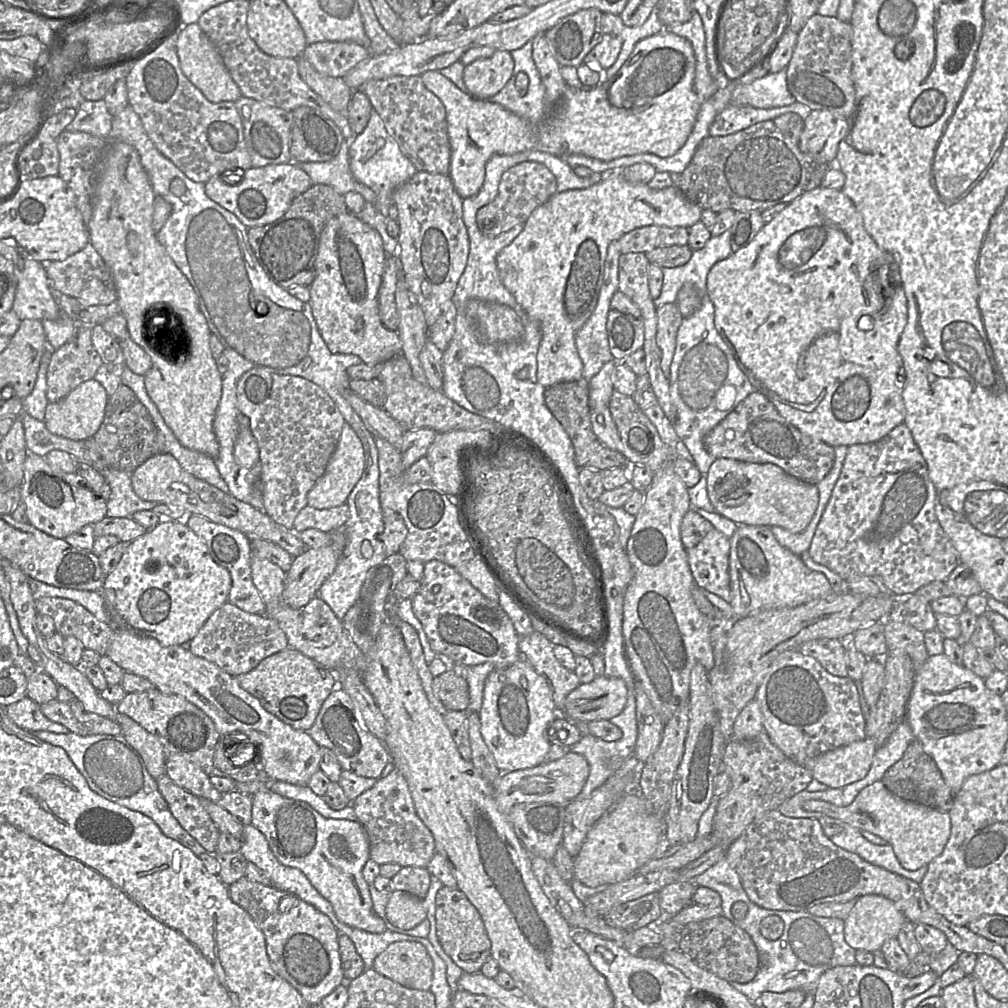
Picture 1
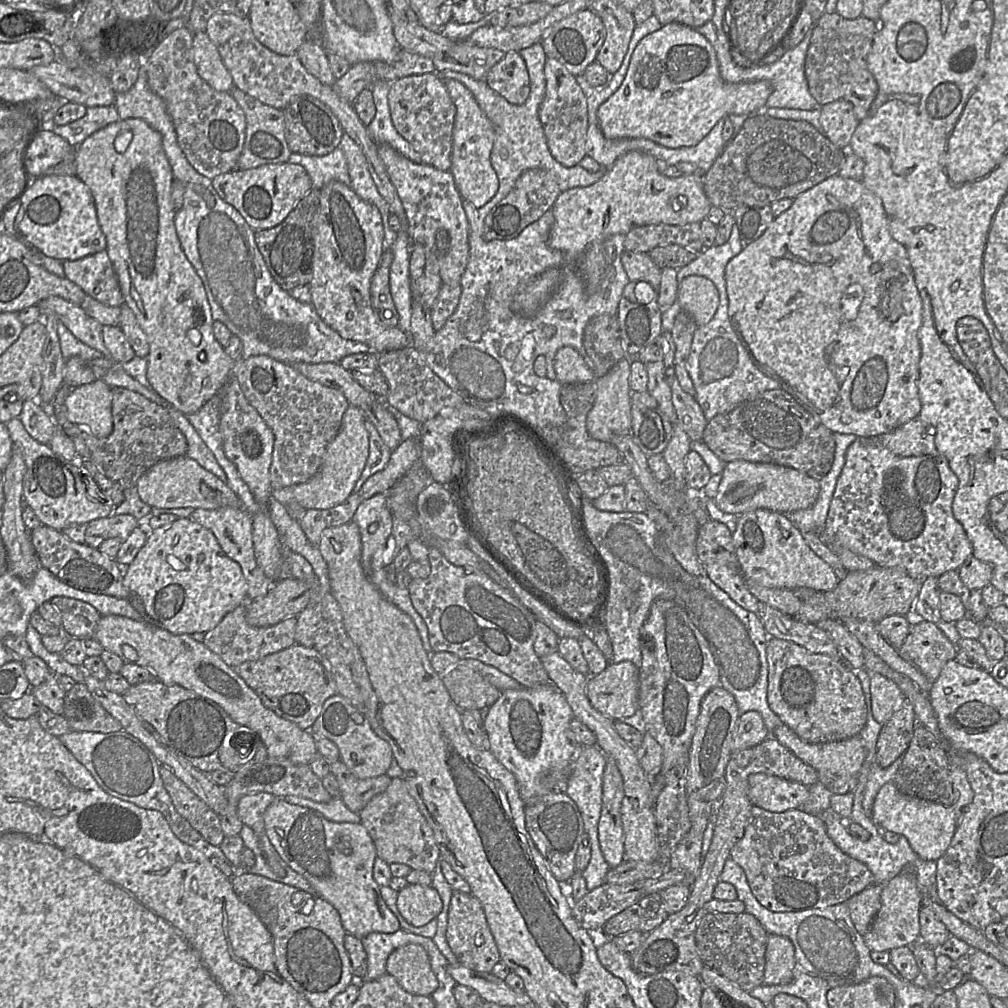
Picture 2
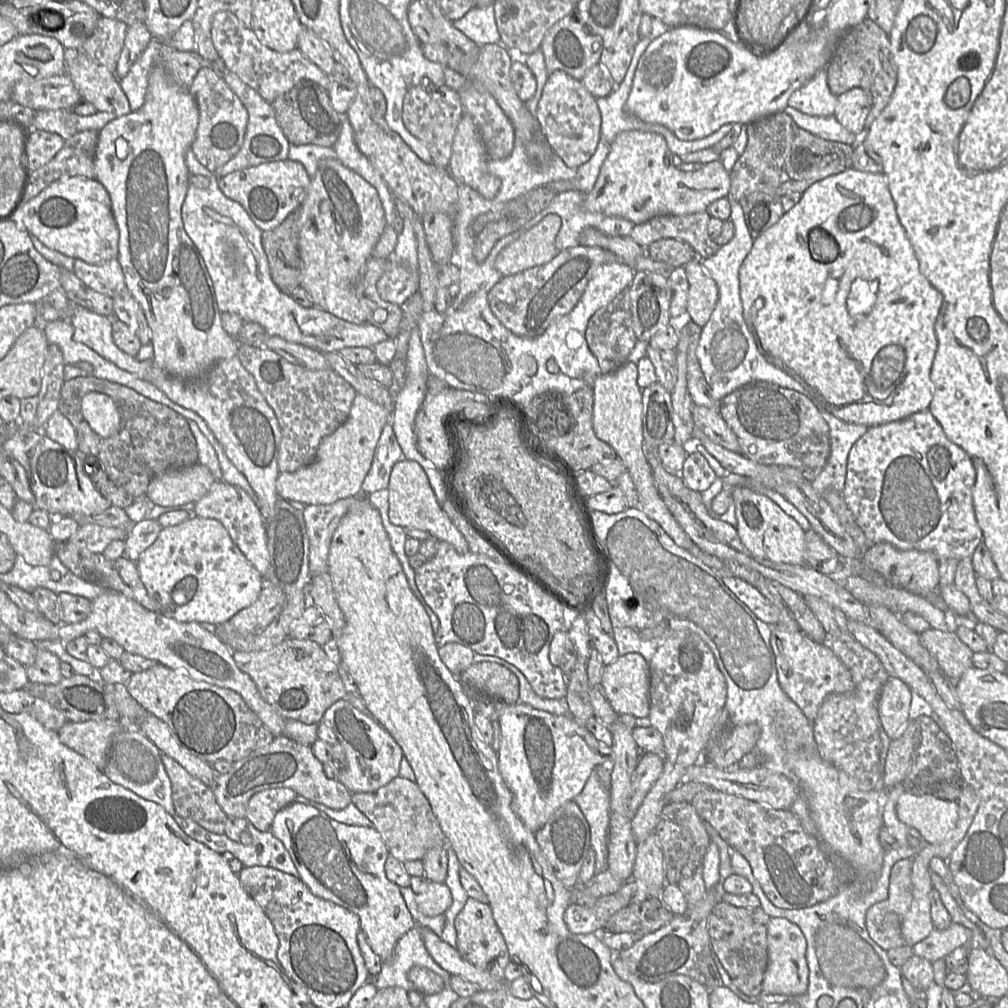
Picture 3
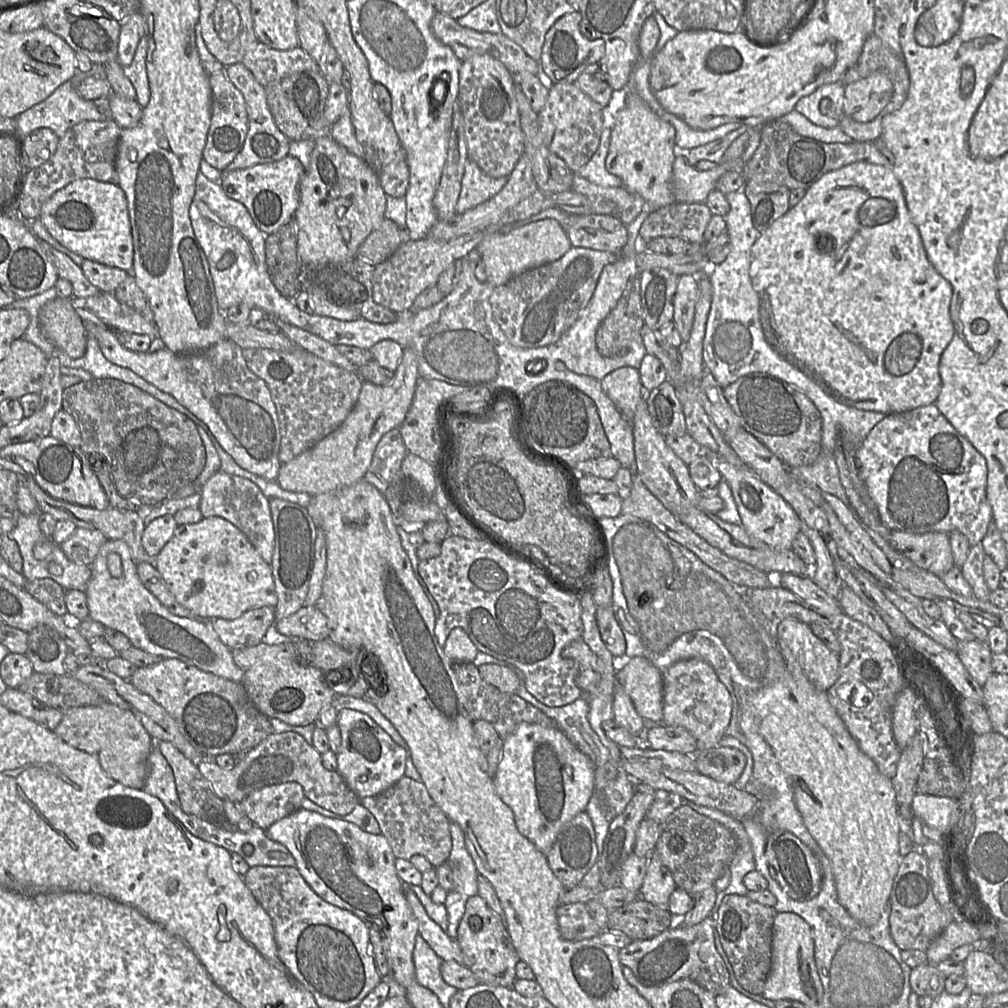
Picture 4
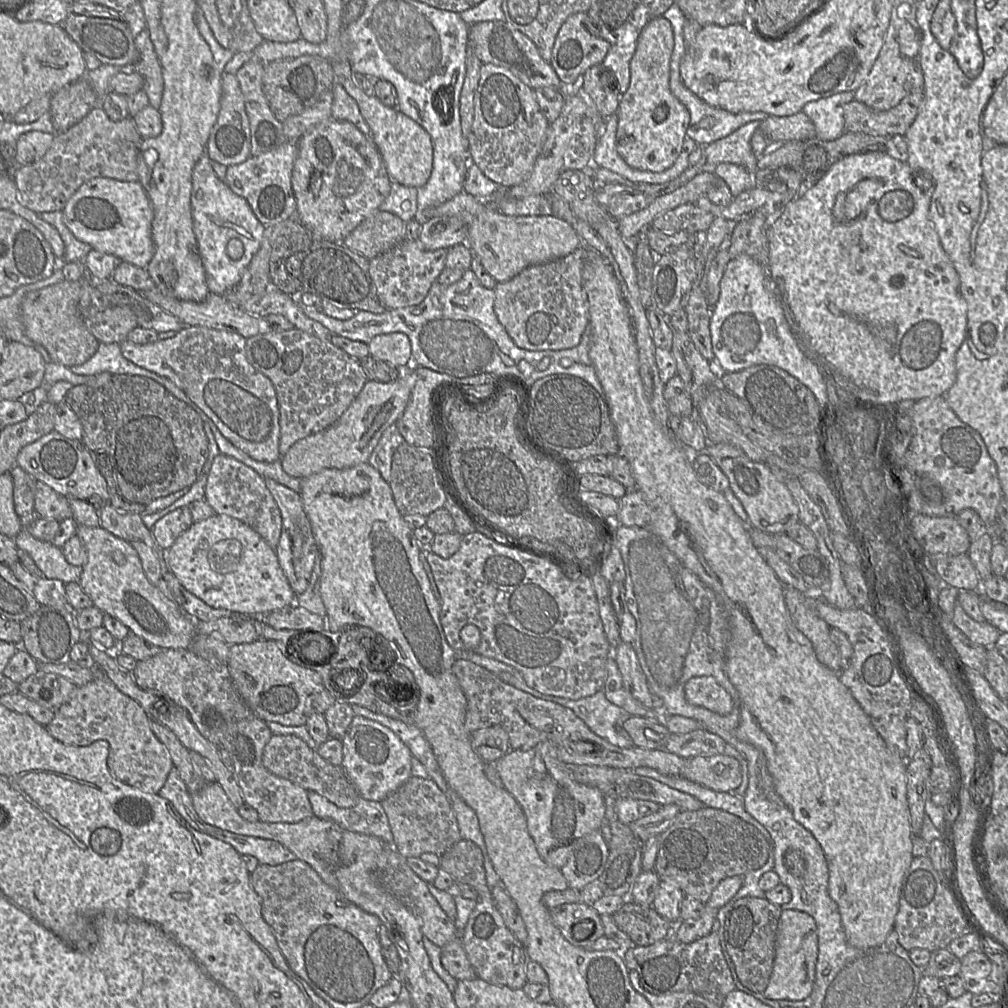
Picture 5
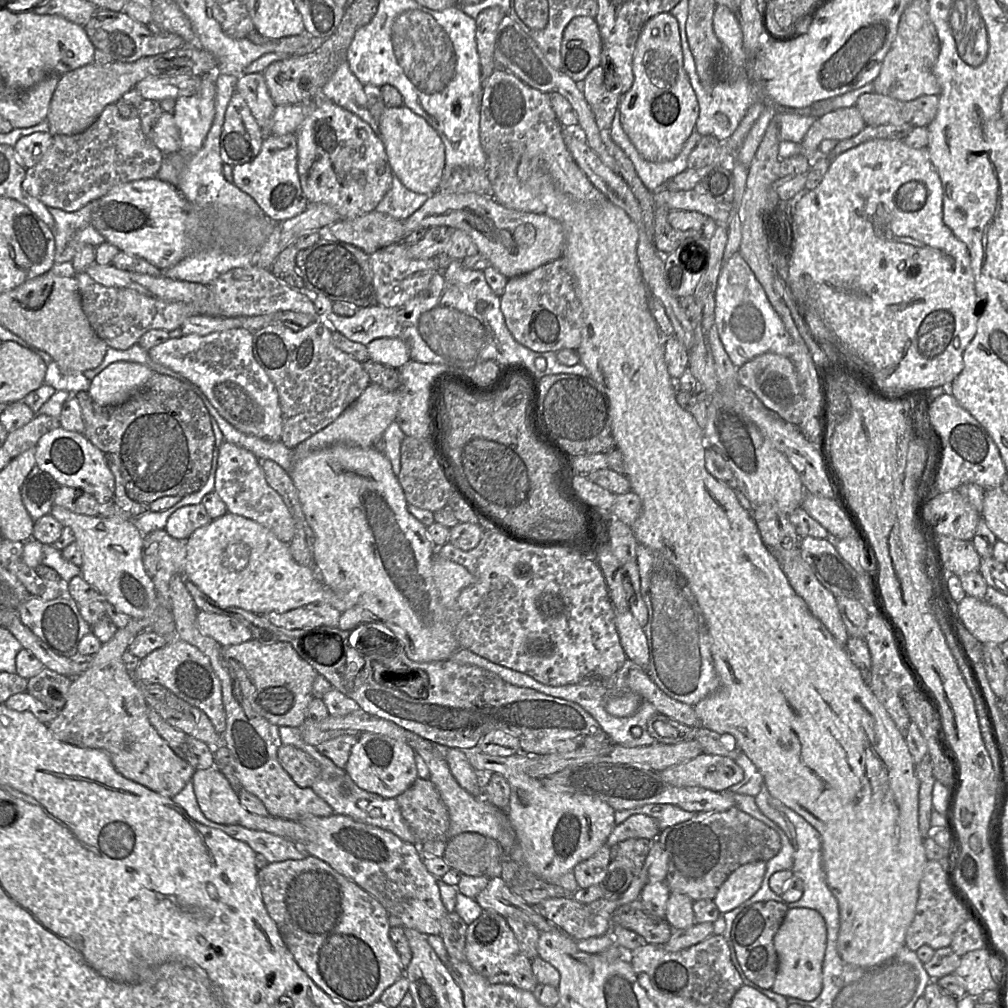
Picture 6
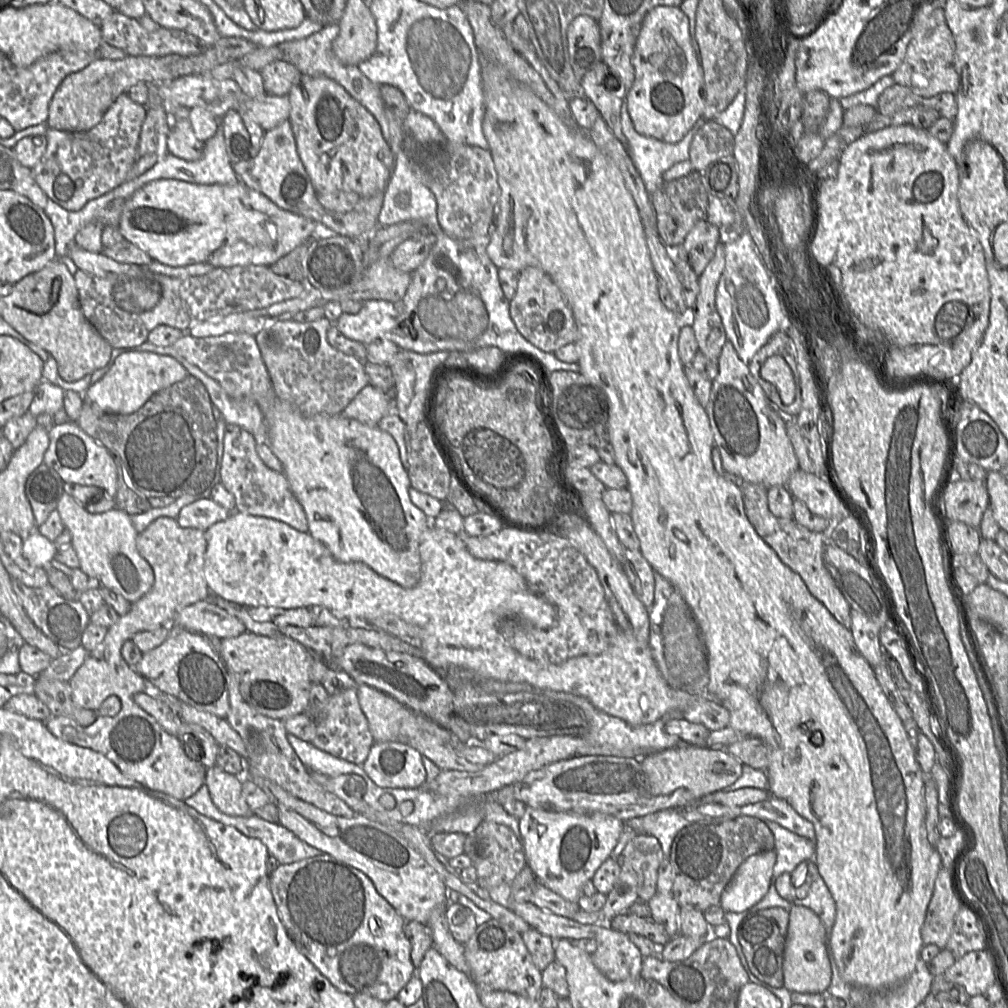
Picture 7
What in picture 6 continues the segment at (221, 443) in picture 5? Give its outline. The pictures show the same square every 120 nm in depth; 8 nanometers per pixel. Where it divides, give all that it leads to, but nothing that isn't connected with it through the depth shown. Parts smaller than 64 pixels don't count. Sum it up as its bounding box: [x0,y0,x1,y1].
[187,382,292,472]

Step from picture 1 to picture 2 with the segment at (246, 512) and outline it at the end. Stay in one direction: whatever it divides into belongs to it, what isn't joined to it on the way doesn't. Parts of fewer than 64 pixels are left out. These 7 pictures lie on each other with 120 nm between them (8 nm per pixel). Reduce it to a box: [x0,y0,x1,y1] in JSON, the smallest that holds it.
[135,456,243,508]

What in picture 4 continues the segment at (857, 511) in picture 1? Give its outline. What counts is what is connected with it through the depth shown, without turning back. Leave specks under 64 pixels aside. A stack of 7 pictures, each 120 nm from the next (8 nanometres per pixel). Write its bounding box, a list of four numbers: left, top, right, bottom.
[855,404,992,547]

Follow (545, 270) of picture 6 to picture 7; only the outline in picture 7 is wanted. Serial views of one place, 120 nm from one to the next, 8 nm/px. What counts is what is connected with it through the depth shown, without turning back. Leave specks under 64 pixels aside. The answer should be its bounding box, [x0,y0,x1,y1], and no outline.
[509,267,578,353]

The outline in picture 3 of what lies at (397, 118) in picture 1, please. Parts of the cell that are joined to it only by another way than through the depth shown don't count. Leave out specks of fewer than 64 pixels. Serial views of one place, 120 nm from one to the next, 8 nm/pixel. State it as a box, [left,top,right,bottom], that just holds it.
[402,77,463,168]

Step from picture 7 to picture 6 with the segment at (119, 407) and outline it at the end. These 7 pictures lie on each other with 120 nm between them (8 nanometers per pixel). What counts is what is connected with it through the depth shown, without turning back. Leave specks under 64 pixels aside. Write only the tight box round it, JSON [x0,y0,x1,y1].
[88,361,154,405]

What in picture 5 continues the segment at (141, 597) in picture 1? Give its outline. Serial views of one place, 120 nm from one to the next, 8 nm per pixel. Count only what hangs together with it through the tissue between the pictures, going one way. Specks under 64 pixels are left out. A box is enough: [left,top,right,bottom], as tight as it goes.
[165,514,296,616]

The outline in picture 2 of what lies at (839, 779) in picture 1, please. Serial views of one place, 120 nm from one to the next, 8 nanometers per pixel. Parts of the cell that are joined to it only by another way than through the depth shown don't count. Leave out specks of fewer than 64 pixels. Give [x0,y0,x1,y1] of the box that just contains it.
[768,725,867,776]

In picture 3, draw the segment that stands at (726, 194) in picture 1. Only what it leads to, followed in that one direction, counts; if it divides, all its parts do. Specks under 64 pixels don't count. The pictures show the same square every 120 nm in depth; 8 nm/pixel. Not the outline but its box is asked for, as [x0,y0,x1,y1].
[730,112,854,201]

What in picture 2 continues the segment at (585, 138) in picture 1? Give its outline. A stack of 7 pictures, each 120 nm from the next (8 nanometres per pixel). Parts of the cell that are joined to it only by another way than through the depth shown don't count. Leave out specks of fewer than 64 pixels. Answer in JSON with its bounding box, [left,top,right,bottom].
[443,23,772,207]

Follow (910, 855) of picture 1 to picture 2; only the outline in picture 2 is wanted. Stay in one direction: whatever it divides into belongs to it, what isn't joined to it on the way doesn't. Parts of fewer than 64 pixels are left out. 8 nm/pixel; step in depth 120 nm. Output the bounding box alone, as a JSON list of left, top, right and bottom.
[748,773,957,861]

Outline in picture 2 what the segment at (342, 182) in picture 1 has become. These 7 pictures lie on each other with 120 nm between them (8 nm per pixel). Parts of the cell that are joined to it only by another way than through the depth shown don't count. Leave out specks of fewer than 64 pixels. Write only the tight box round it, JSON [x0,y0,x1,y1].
[288,147,350,189]

